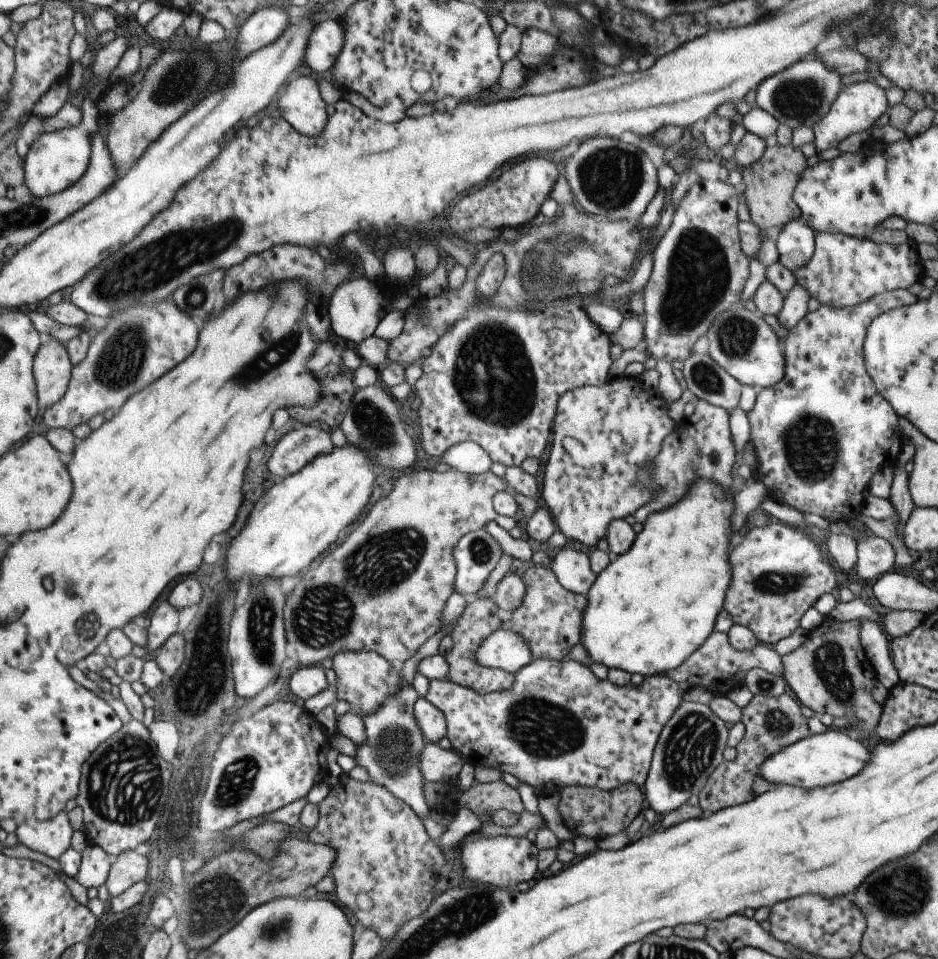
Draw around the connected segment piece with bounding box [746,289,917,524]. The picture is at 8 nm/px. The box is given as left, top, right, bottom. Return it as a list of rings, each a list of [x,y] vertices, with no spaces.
[[[897,289],[855,307],[821,305],[787,331],[782,346],[783,379],[759,389],[753,407],[746,413],[756,458],[755,479],[764,485],[770,499],[789,505],[801,515],[813,513],[829,524],[855,520],[861,514],[869,480],[878,468],[893,468],[903,446],[898,417],[876,392],[864,368],[862,345],[869,324],[877,316],[916,300],[907,289]]]

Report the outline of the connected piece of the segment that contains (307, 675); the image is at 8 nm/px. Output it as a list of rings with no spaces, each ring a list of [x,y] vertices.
[[[320,664],[303,666],[289,677],[289,690],[295,697],[305,701],[315,696],[327,685],[324,670]]]

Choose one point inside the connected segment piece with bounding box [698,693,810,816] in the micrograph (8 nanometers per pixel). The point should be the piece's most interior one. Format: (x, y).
(770, 723)

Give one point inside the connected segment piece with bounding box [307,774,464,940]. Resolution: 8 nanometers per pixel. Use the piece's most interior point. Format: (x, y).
(386, 870)

